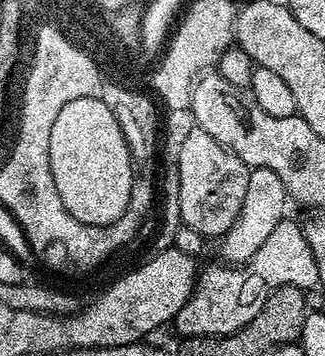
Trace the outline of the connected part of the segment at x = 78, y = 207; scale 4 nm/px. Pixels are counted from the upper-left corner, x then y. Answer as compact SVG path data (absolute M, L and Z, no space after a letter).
M98 98L69 99L66 109L58 113L54 129L50 129L50 169L54 173L54 185L58 189L58 197L62 197L62 205L66 205L68 212L80 223L109 227L116 215L124 211L124 199L128 199L128 179L132 176L131 157L122 129L118 129L118 121L114 121L114 113L110 113L110 109L106 109Z

